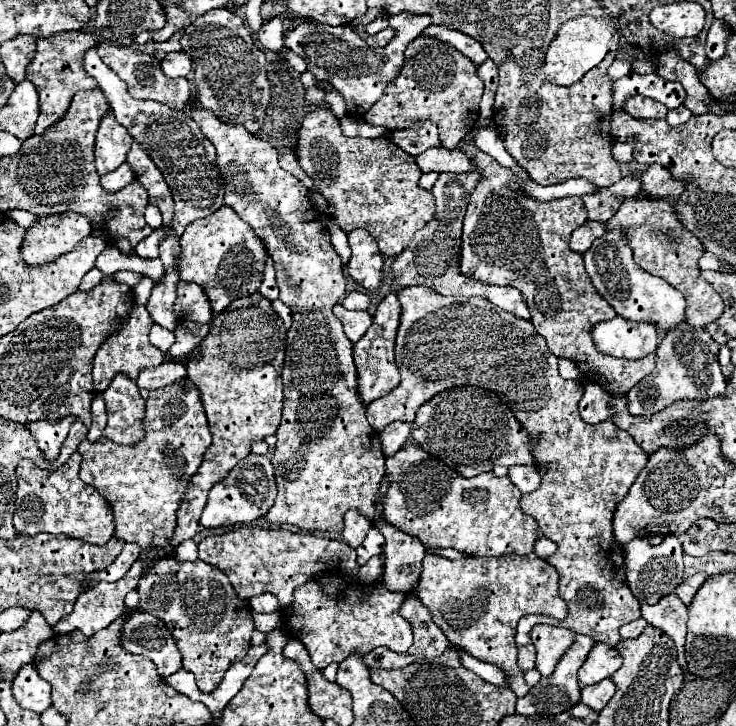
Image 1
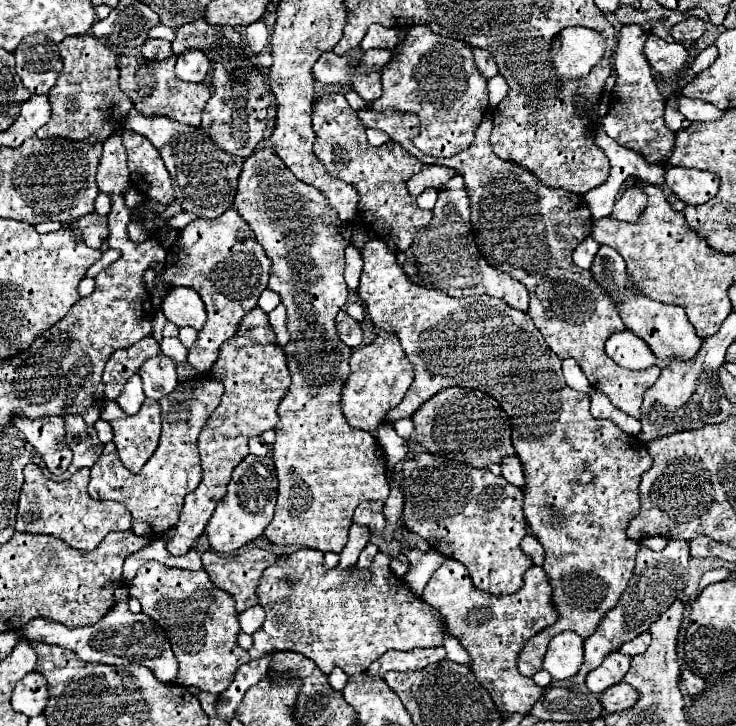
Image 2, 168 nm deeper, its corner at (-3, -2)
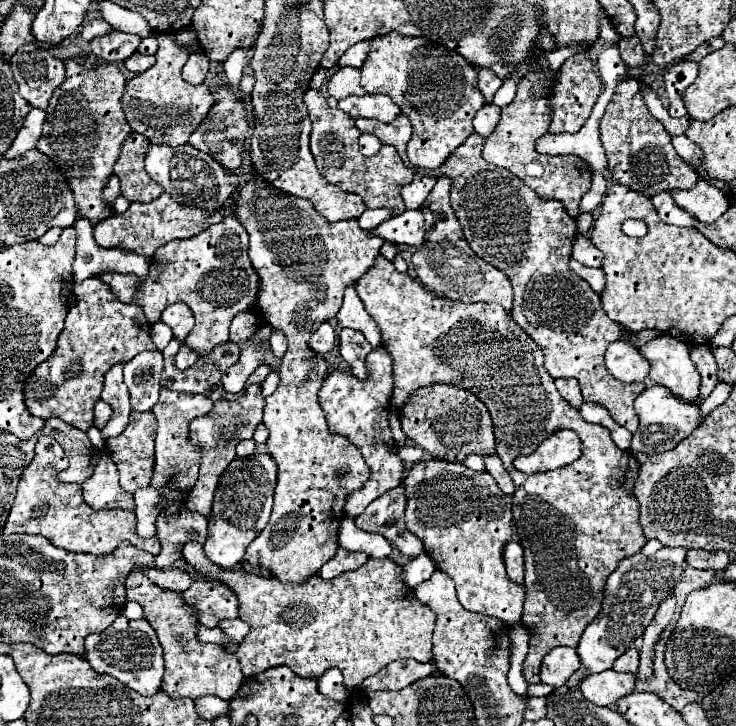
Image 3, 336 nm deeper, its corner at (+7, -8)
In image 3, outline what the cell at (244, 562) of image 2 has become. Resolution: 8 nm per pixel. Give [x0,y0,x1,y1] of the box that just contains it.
[182,581,238,629]

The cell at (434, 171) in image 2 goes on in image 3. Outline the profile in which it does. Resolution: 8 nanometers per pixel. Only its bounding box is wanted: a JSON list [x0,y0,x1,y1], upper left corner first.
[402,175,436,209]

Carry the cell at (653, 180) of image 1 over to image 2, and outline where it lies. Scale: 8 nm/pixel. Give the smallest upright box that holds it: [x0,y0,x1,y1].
[664,167,720,205]

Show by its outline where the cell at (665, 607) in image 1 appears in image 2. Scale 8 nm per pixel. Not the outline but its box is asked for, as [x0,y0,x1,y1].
[682,665,706,695]

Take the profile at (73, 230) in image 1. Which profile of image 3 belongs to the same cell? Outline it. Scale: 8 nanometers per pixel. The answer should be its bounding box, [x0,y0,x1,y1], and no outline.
[94,193,214,257]

